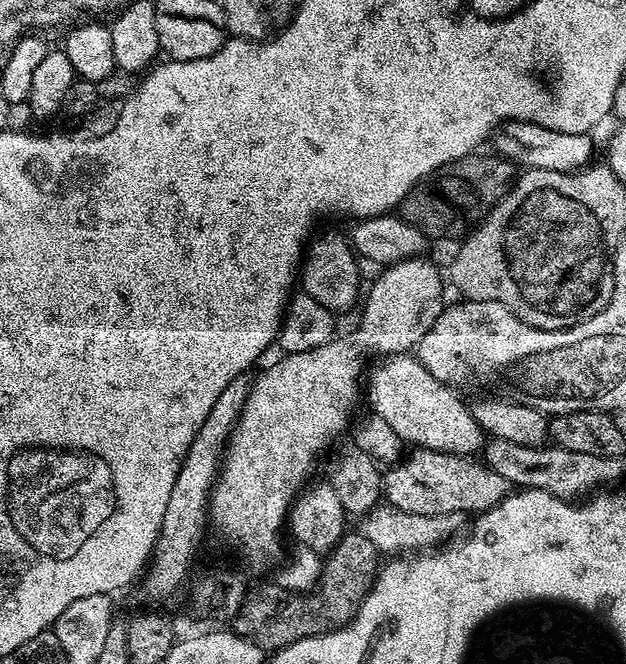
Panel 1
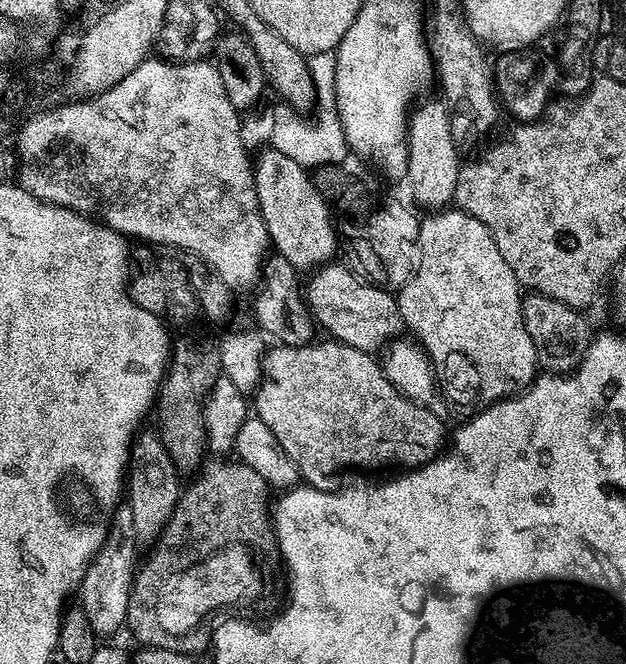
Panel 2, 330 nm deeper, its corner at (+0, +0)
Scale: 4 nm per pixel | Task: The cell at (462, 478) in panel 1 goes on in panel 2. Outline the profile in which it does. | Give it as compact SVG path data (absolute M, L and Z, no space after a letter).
M317 339L311 344L280 344L279 346L269 347L263 355L263 372L260 384L257 385L254 393L255 415L259 416L262 422L266 422L266 426L270 426L278 446L288 455L290 462L294 462L299 479L305 485L327 489L329 487L328 480L334 479L339 474L340 468L372 468L375 464L401 464L399 466L401 469L411 470L420 468L423 464L428 464L436 459L446 444L444 424L439 420L441 417L431 409L416 404L410 397L404 396L396 389L384 373L381 361L373 353L363 352L354 346L346 346L340 340L323 339Z

